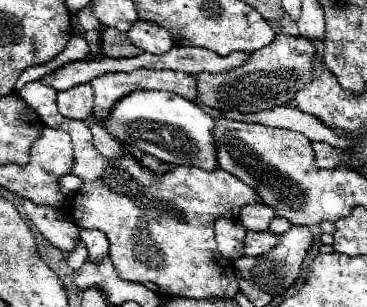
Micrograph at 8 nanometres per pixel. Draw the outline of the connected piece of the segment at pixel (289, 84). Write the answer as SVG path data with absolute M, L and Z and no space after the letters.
M277 36L265 48L251 52L243 66L227 72L197 74L197 92L201 100L217 110L239 110L239 112L261 112L275 106L287 106L307 82L313 82L313 58L317 56L315 44L307 38Z

